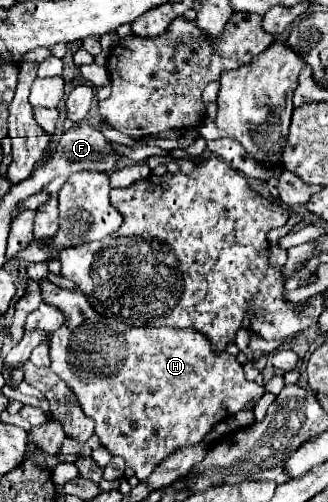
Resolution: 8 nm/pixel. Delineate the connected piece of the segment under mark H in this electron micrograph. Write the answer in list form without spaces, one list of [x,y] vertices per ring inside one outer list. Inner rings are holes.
[[[42,281],[40,285],[42,285],[42,299],[44,299],[46,303],[58,307],[58,309],[66,315],[64,325],[62,325],[60,329],[56,329],[56,331],[50,335],[50,341],[48,341],[48,345],[50,345],[50,357],[52,357],[52,365],[50,365],[52,371],[72,389],[72,393],[76,395],[80,407],[82,407],[82,411],[84,411],[90,419],[94,419],[94,423],[96,423],[94,435],[98,435],[100,443],[102,443],[112,455],[124,457],[126,467],[130,467],[130,469],[134,471],[134,475],[136,475],[140,481],[146,481],[146,477],[154,471],[154,465],[158,465],[158,461],[166,459],[170,453],[174,453],[174,449],[176,449],[178,445],[196,445],[196,443],[200,443],[200,441],[204,439],[204,435],[210,433],[210,429],[212,429],[216,423],[224,421],[226,417],[236,415],[238,411],[250,411],[250,409],[254,409],[254,405],[258,403],[258,399],[264,395],[264,387],[256,385],[254,381],[246,381],[246,379],[244,379],[242,365],[236,361],[236,357],[228,355],[226,351],[224,351],[224,353],[214,353],[214,351],[210,349],[210,341],[208,341],[204,335],[200,335],[198,331],[194,331],[194,329],[126,327],[126,325],[122,325],[120,321],[108,321],[106,317],[102,319],[102,317],[90,307],[90,303],[86,301],[86,297],[84,297],[84,293],[82,293],[80,289],[78,289],[78,291],[64,291],[62,287],[58,287],[58,285],[50,283],[50,281]]]

